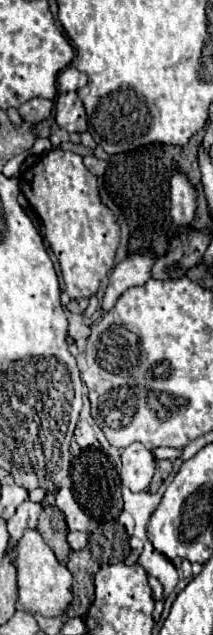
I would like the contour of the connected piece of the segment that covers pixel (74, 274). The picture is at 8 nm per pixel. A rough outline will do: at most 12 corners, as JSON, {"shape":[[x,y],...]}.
{"shape":[[79,154],[21,176],[71,298],[111,270],[119,226]]}

